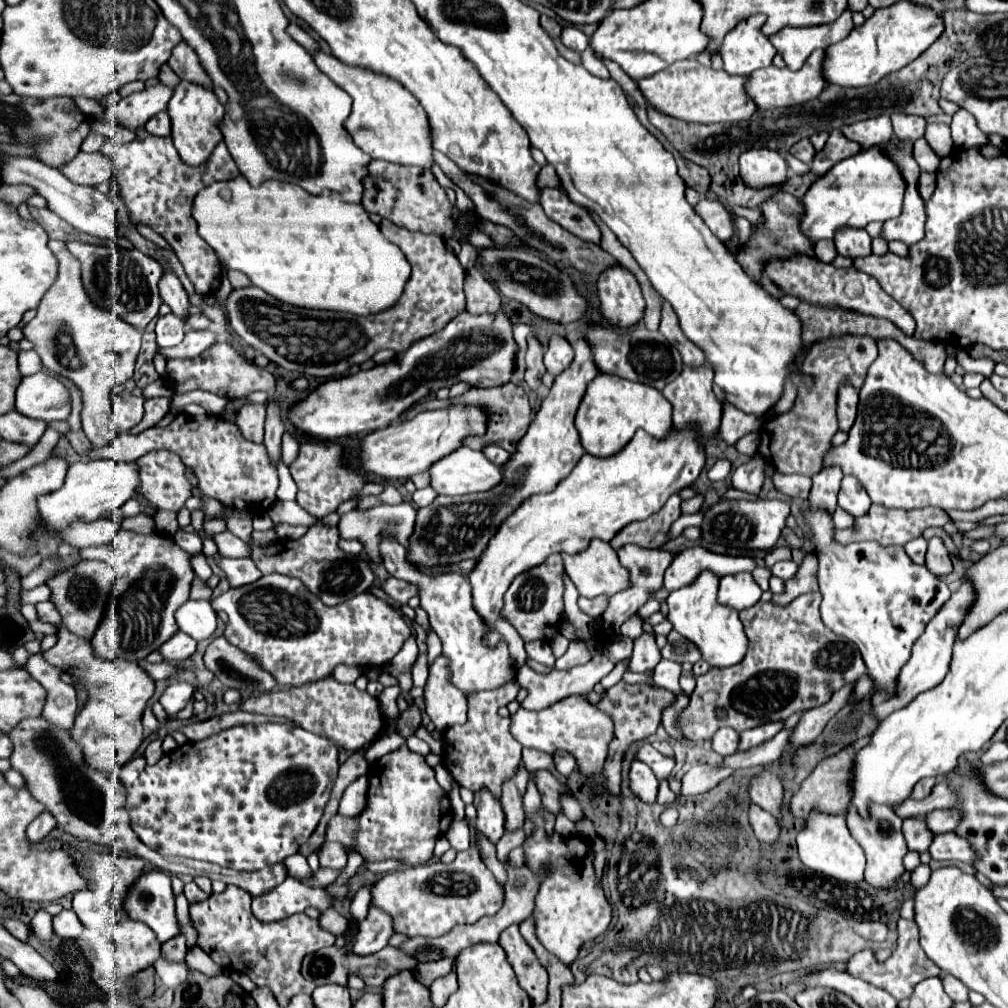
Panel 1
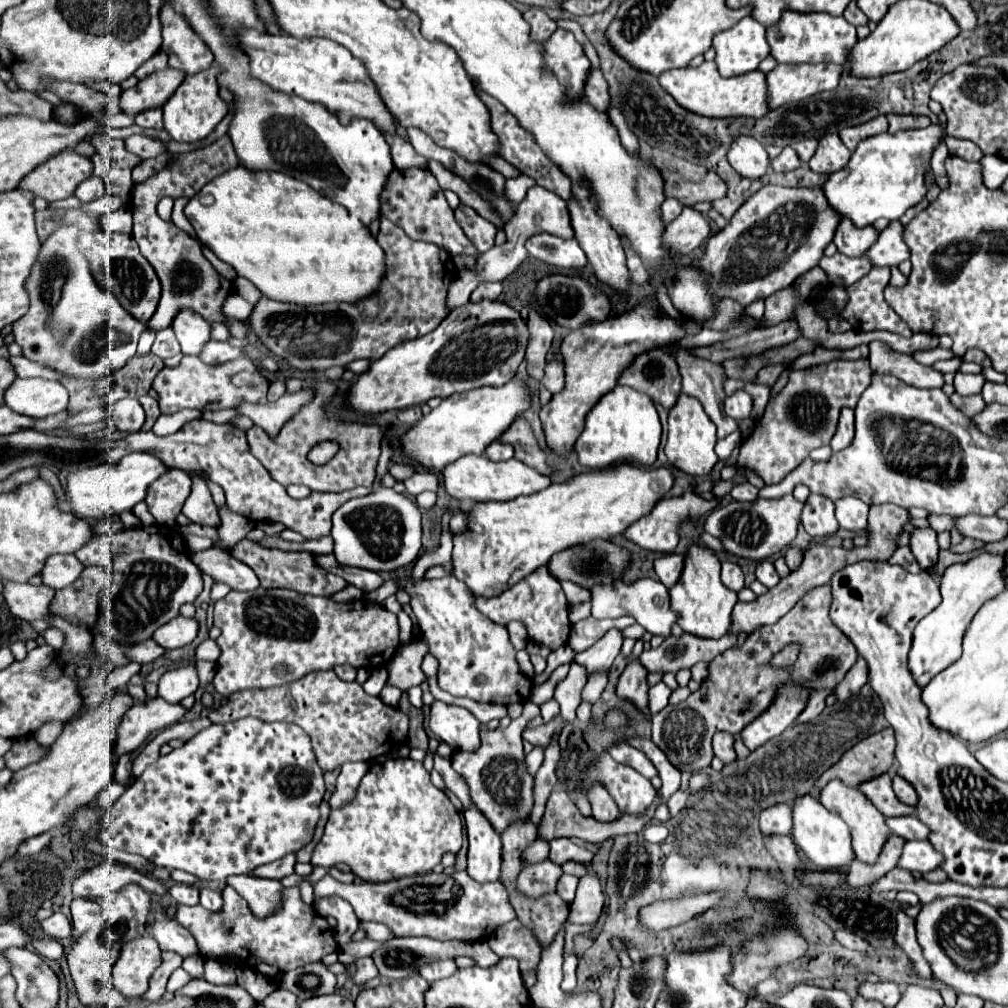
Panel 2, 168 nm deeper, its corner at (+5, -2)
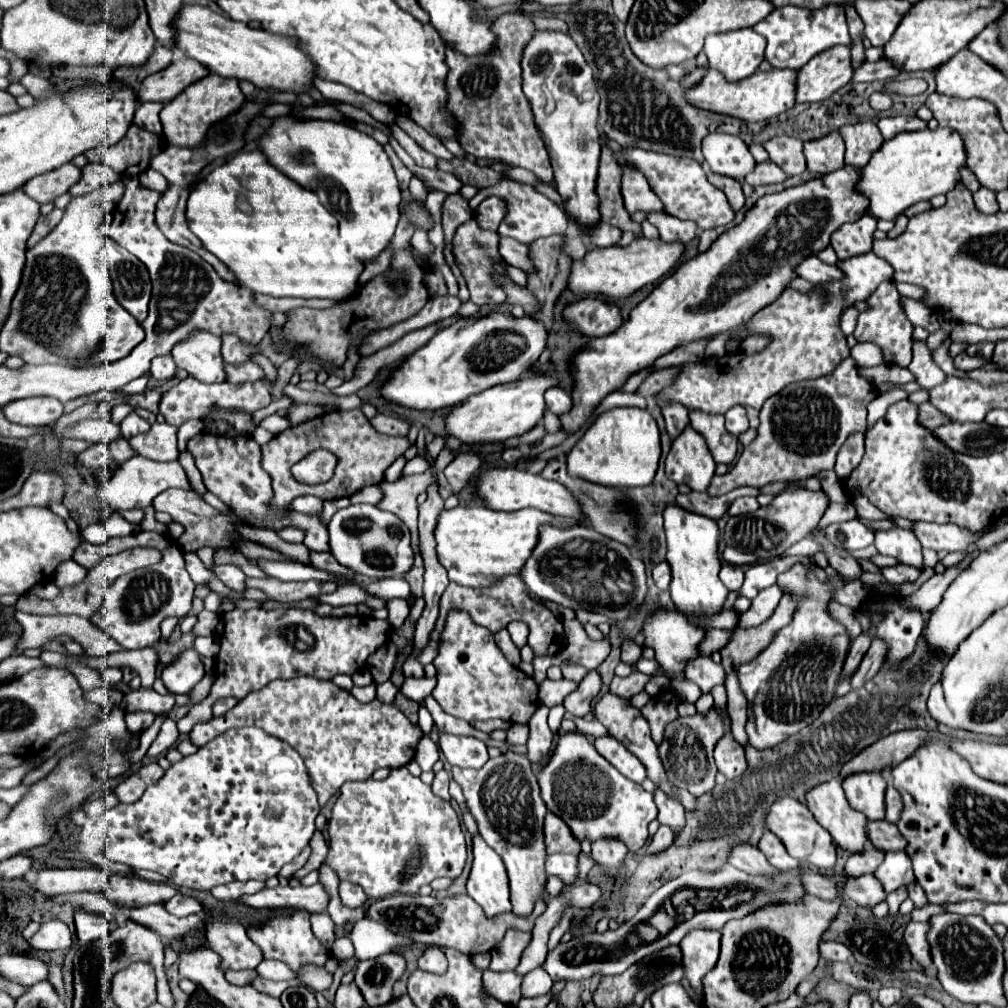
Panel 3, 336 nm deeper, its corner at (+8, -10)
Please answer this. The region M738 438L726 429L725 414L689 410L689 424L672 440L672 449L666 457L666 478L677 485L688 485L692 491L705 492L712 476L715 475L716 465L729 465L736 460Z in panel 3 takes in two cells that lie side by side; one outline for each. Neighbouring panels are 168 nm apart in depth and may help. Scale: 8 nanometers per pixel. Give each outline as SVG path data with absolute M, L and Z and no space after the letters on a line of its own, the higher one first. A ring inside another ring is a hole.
M698 409L689 410L689 424L704 436L710 454L717 464L731 464L737 458L738 436L725 427L725 414L713 414Z
M690 424L672 440L665 464L666 478L677 485L688 485L695 492L706 491L717 465L706 439Z

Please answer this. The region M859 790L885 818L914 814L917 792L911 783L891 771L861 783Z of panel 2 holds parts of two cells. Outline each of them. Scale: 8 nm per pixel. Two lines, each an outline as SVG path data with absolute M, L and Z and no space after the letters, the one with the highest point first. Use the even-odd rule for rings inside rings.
M891 771L877 775L877 777L861 783L859 790L863 792L885 818L914 814L915 806L901 803L897 796L894 795L892 776L893 773Z
M897 774L892 776L892 788L894 795L903 804L916 806L918 795L914 787L907 780Z

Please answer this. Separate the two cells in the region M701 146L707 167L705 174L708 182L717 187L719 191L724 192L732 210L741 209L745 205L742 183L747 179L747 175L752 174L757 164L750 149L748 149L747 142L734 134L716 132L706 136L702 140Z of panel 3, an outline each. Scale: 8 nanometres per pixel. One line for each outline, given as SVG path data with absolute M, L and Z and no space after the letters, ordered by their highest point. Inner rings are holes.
M710 134L702 140L701 146L706 167L717 175L744 183L747 175L755 170L757 163L747 142L734 134Z
M708 168L705 169L705 174L711 185L724 192L732 210L739 210L745 205L745 196L743 195L741 182L738 182L737 179L732 179L732 177L717 175L717 173L712 172Z

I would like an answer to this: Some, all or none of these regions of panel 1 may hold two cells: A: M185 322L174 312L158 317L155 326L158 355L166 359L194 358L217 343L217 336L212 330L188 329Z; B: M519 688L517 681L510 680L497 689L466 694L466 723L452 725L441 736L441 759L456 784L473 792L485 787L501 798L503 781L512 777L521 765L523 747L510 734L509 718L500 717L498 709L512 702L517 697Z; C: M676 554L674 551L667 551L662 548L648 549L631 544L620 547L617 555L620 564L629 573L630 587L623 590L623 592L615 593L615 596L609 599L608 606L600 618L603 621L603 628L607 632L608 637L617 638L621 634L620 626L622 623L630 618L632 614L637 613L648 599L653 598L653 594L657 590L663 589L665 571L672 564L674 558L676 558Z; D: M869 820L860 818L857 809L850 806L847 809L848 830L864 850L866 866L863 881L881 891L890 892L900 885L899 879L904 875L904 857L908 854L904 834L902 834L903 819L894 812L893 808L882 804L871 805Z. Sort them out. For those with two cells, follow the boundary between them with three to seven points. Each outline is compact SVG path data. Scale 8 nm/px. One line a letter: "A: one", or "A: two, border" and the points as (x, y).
A: two, border (186, 327), (183, 338), (177, 344), (171, 347), (158, 347)
B: one
C: one
D: one

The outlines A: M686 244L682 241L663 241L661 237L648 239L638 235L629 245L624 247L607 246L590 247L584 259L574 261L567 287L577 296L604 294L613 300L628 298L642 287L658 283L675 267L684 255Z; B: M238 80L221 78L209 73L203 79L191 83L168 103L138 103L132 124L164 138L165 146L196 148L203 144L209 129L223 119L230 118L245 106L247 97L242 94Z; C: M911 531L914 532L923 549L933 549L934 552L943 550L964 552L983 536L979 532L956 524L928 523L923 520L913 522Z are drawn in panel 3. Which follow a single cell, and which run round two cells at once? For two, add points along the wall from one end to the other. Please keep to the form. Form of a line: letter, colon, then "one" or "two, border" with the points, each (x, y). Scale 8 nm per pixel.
A: one
B: two, border (163, 104), (158, 114), (161, 135)
C: one

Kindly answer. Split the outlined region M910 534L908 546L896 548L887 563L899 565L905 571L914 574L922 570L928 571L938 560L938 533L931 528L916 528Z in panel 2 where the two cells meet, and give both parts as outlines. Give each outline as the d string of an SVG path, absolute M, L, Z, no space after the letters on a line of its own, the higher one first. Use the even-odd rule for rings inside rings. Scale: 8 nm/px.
M916 528L910 533L909 544L911 554L919 564L921 570L928 571L929 568L938 560L940 552L937 543L937 534L931 528Z
M902 546L901 548L896 548L891 558L887 560L887 563L899 565L899 567L905 569L907 572L920 573L922 570L919 564L915 560L914 555L911 554L910 546Z

